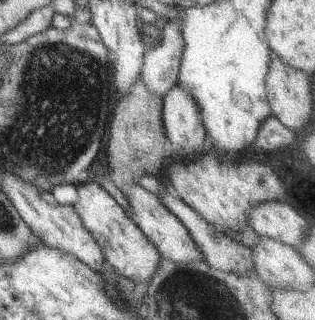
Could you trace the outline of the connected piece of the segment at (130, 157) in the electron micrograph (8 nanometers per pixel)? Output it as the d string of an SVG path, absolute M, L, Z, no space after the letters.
M137 82L126 96L120 99L109 123L108 172L112 183L124 191L126 187L138 185L140 175L158 175L172 161L172 146L162 126L163 97L156 96Z

